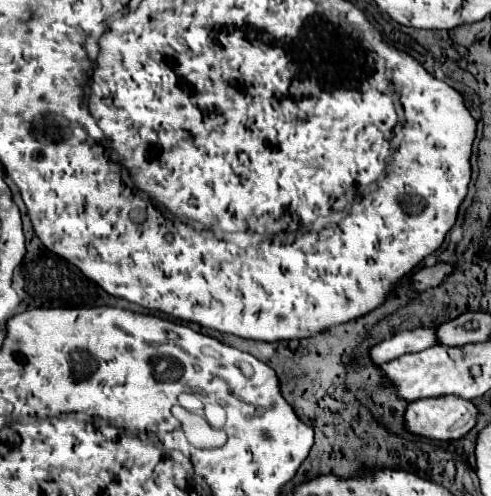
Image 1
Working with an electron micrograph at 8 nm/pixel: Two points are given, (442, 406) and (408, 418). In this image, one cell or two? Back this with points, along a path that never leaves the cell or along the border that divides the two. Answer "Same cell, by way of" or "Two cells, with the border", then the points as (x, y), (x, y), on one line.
Same cell, by way of (413, 407)

